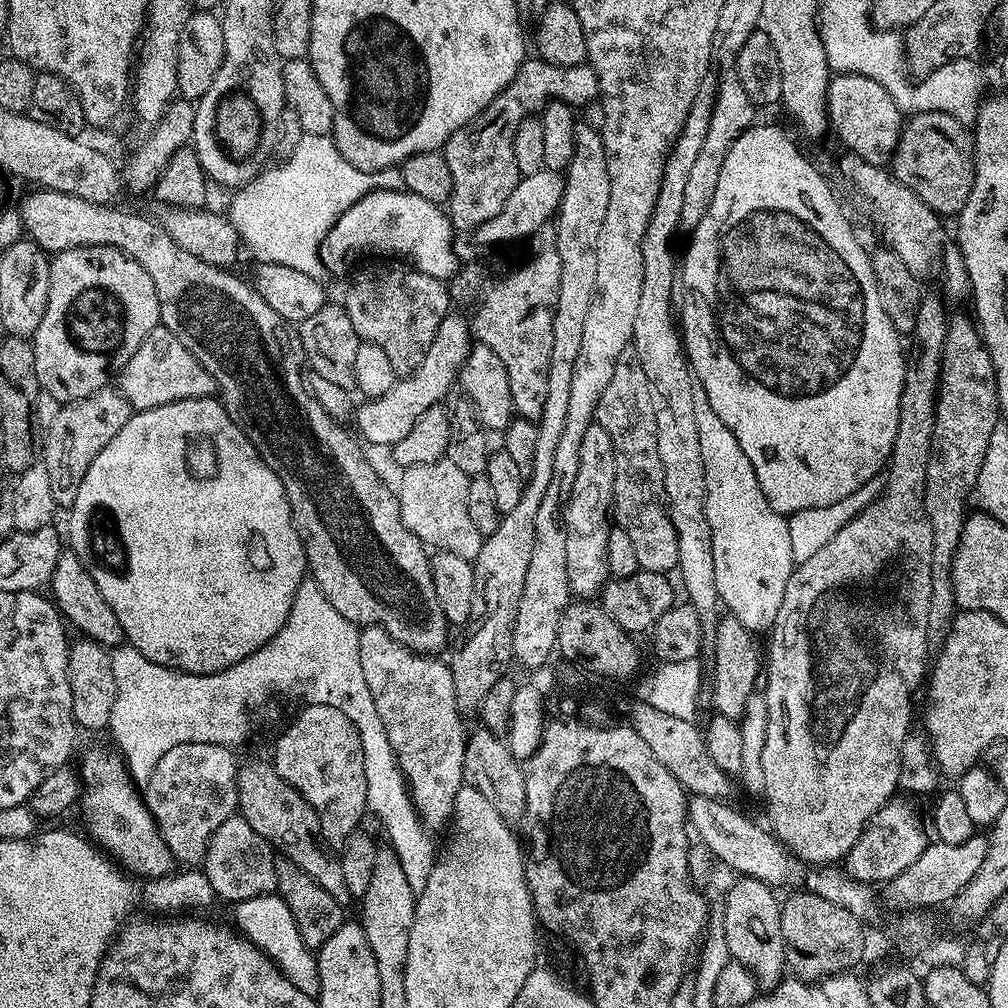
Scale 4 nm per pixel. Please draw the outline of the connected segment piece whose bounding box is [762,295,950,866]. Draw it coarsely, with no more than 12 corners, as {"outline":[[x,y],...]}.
{"outline":[[925,295],[886,490],[786,582],[762,799],[809,866],[897,795],[929,659]]}

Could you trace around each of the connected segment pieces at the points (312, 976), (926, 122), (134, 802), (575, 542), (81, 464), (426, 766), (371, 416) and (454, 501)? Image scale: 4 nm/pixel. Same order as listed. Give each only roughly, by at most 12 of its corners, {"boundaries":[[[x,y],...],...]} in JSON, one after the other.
{"boundaries":[[[278,894],[239,901],[235,931],[319,997],[316,952]],[[914,112],[890,171],[941,217],[966,206],[971,131],[945,112]],[[119,751],[78,763],[83,831],[133,877],[170,850]],[[593,422],[564,509],[566,578],[596,598],[610,577],[614,446]],[[112,386],[60,407],[42,436],[54,502],[71,509],[90,462],[126,426]],[[384,628],[358,654],[424,827],[465,787],[452,669]],[[449,314],[426,358],[355,405],[355,435],[391,446],[441,403],[473,343]],[[447,458],[410,466],[395,494],[406,530],[474,562],[470,478]]]}

